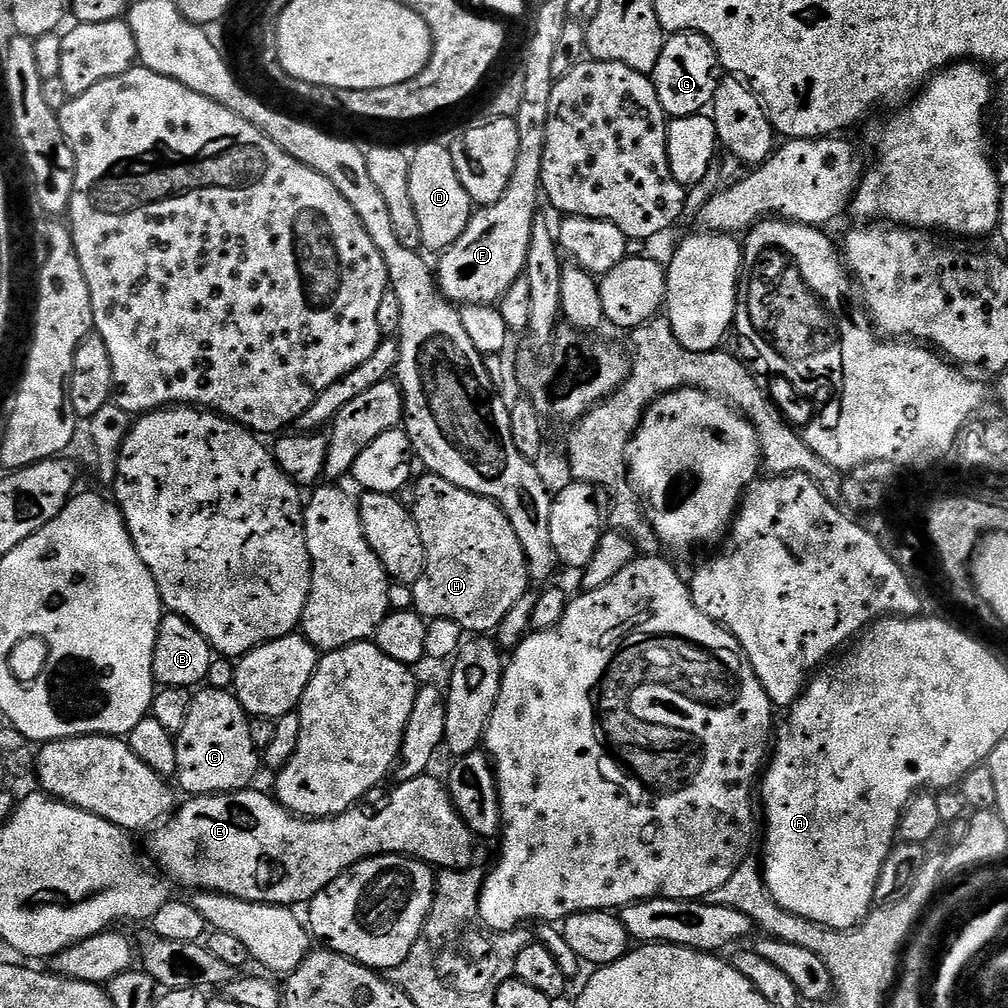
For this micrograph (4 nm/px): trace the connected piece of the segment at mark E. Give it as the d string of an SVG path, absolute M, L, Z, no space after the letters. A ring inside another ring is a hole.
M425 774L410 782L399 782L392 793L380 790L370 792L350 810L323 818L295 815L269 793L268 797L264 792L255 792L252 786L236 792L194 796L185 799L185 804L183 801L170 819L155 829L152 852L161 864L159 867L163 875L177 885L185 884L191 890L222 892L246 902L285 906L307 905L322 890L326 890L334 878L369 856L411 856L413 860L422 860L440 870L455 868L458 861L471 861L468 859L472 856L474 837L458 814L447 783L441 777L439 780L432 775Z

